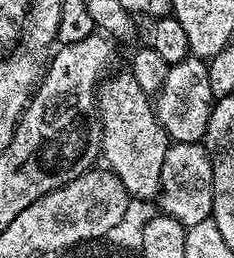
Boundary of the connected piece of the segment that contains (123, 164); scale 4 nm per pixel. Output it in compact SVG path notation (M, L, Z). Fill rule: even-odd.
M129 72L107 77L98 88L98 115L102 118L102 152L105 165L122 181L131 199L157 199L160 171L171 146L166 130L154 113L151 95L140 88Z

